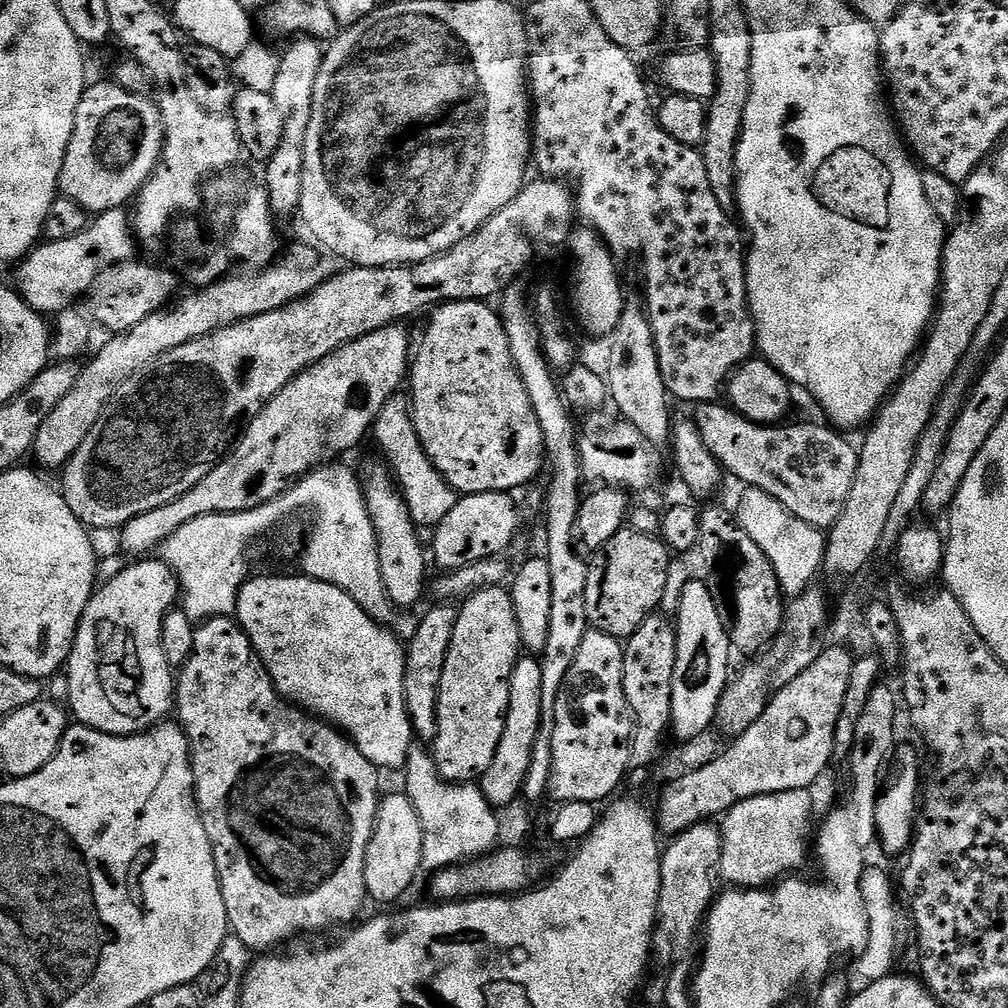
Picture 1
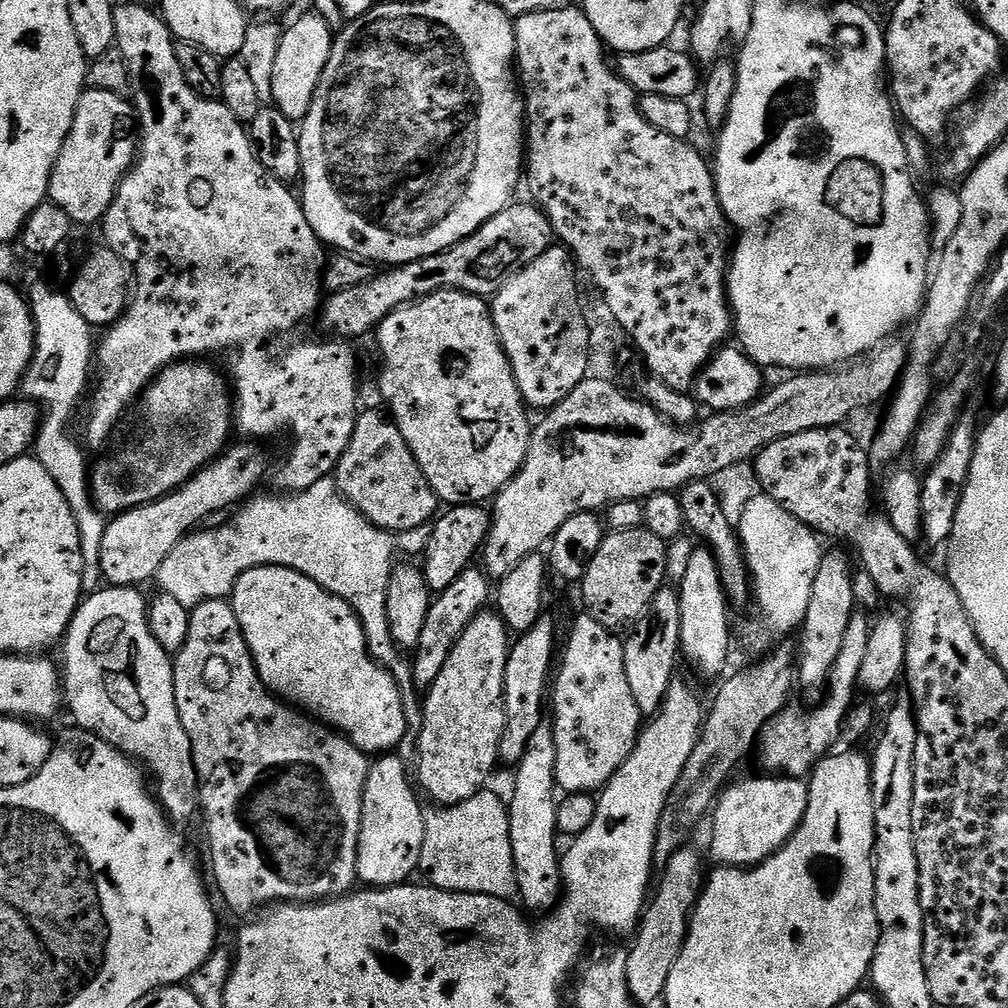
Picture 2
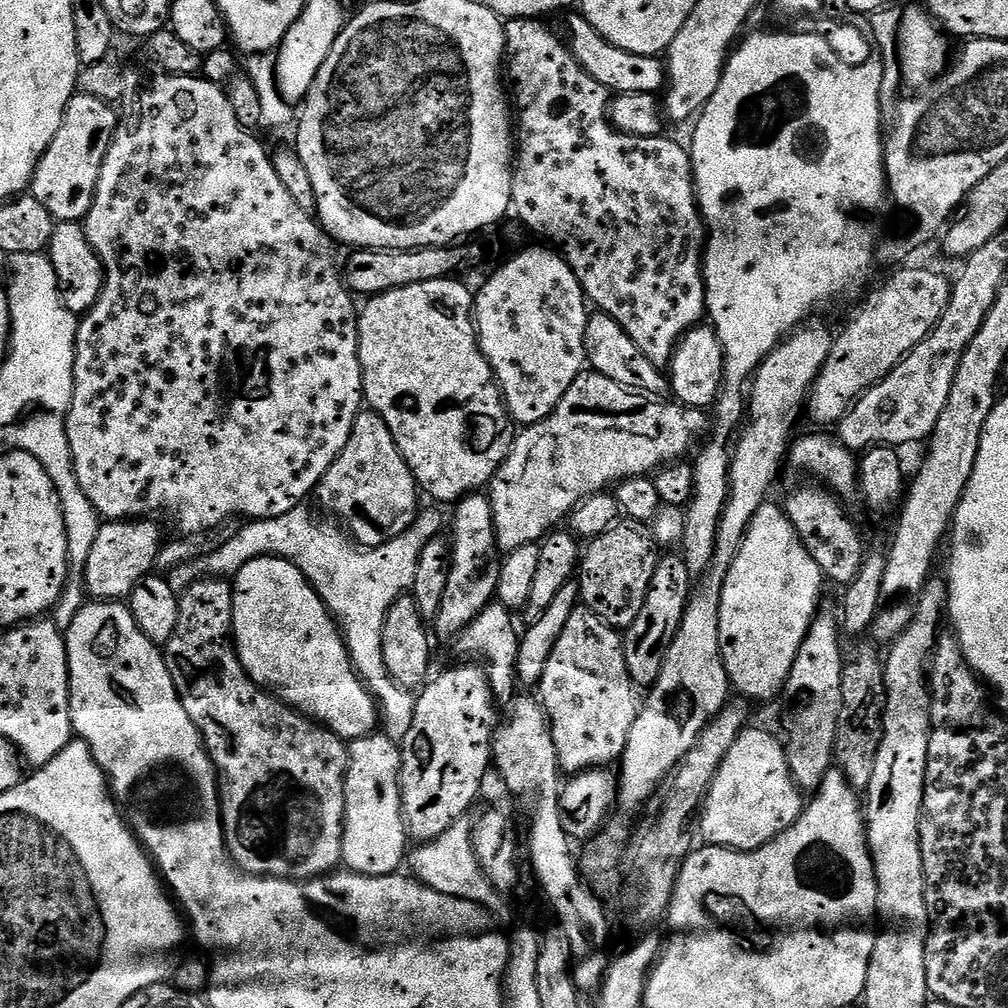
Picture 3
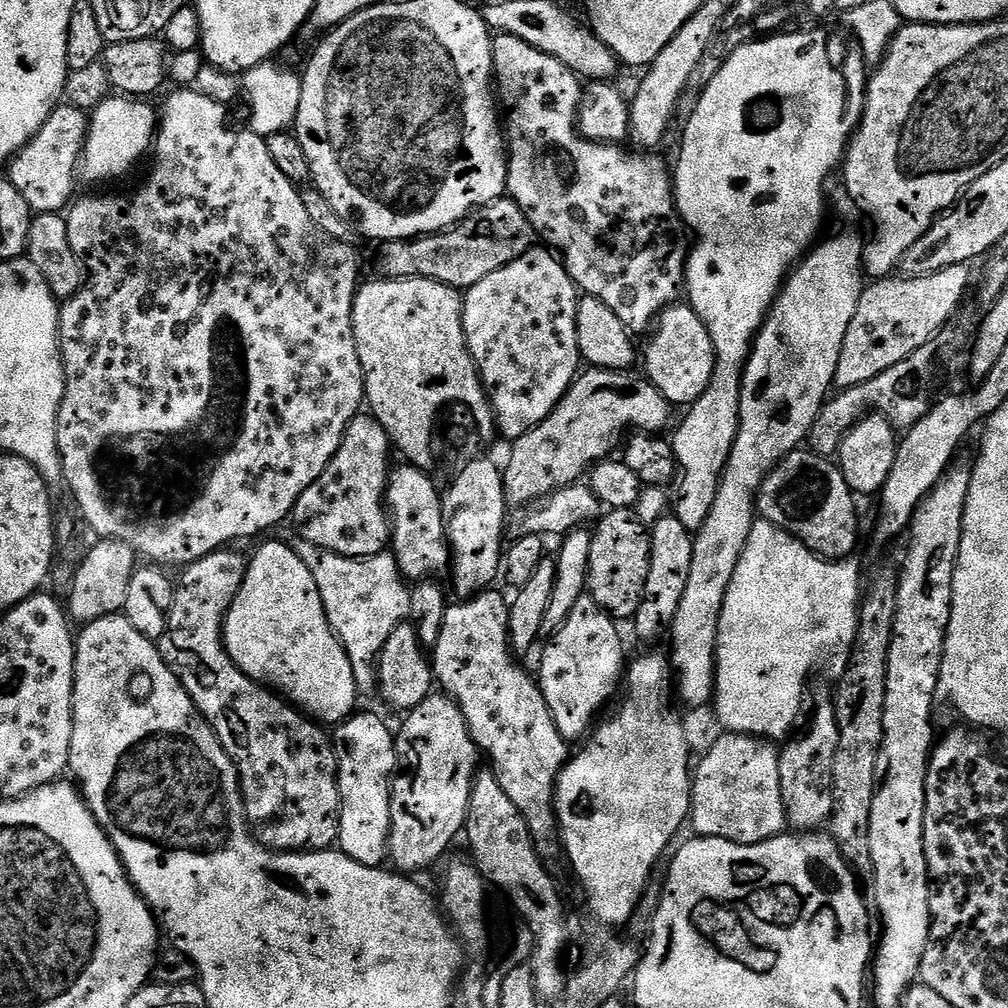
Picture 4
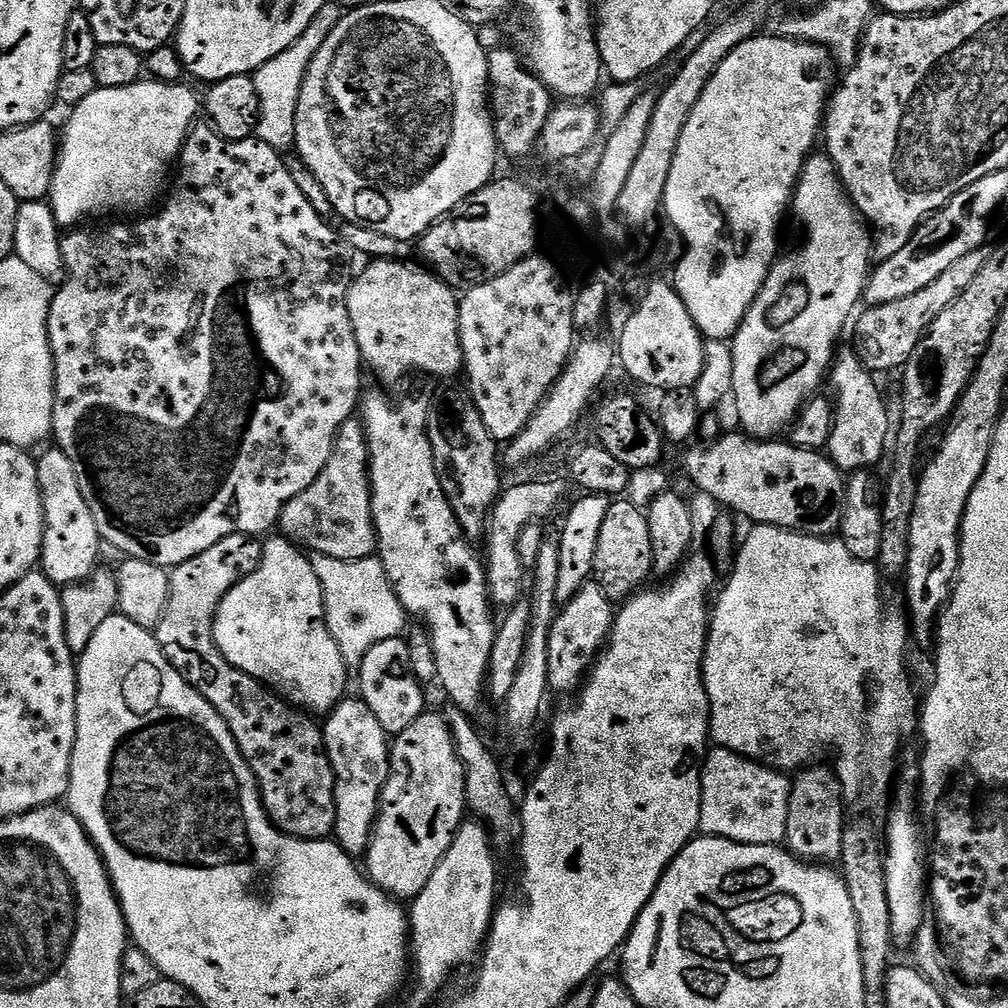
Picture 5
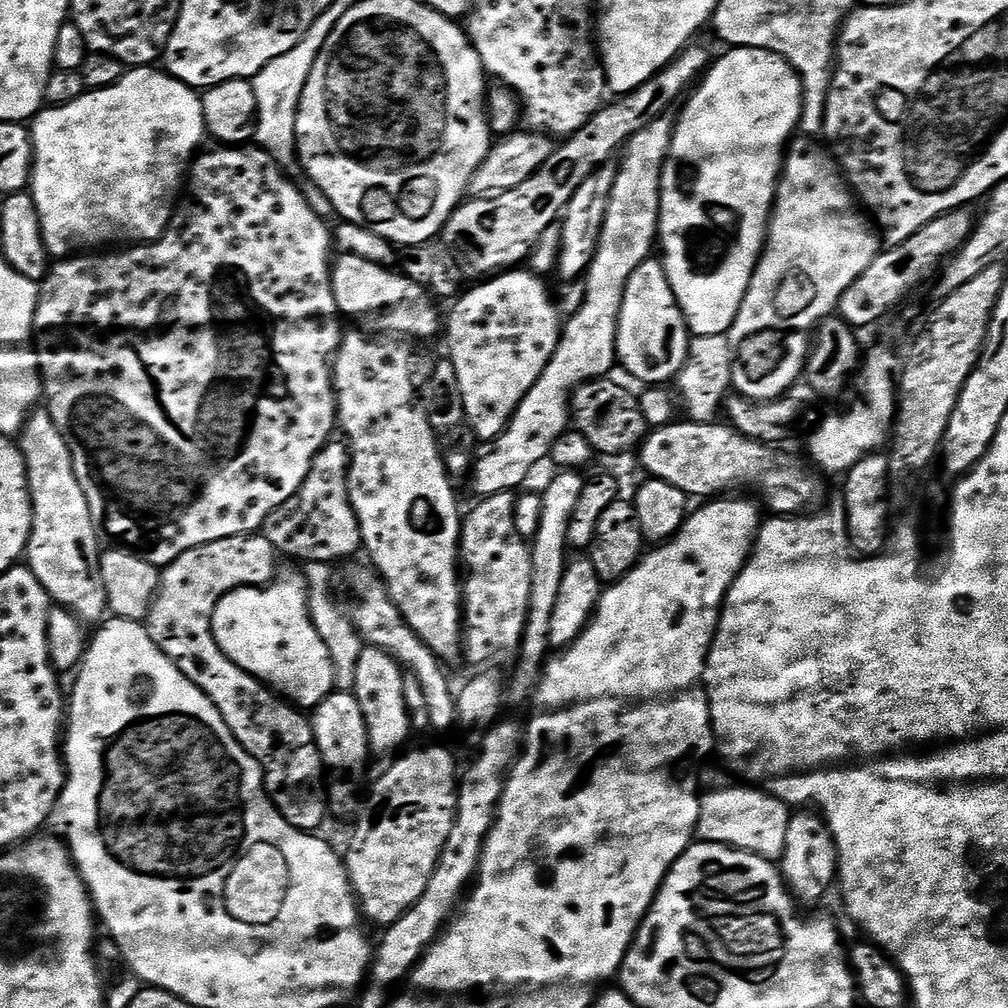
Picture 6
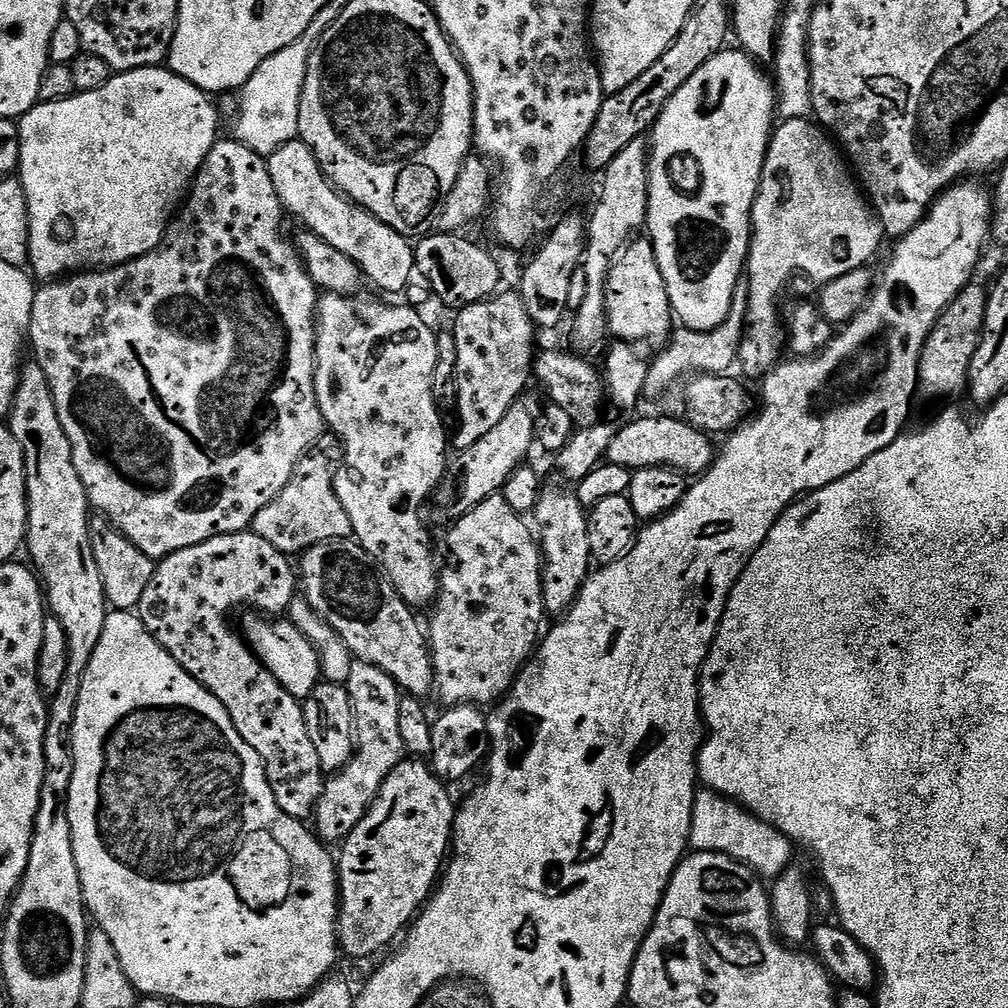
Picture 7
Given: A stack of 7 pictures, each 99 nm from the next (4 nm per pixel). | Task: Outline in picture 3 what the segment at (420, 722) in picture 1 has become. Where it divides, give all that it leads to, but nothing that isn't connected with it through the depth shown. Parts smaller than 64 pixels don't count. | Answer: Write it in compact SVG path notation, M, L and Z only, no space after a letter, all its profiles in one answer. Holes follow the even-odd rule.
M484 494L465 496L455 505L454 511L456 517L450 520L450 578L446 578L442 606L438 606L438 614L430 622L435 639L448 642L461 636L470 622L474 622L474 618L478 618L478 614L482 614L482 610L496 600L502 563L502 553L496 545L491 499Z

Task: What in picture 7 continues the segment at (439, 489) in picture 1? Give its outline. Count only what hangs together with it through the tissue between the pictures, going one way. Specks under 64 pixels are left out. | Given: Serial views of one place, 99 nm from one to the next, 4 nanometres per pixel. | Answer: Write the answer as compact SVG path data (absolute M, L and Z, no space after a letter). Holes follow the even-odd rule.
M309 454L298 462L290 482L252 519L251 531L257 532L270 546L285 554L303 554L319 544L346 540L352 536L350 514L338 502L334 467L324 456Z

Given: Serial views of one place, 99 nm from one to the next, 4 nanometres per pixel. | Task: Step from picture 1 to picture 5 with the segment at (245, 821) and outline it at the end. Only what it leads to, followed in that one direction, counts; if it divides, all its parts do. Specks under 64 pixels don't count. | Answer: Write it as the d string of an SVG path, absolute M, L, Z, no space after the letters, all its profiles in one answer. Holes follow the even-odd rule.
M239 532L230 538L222 538L222 542L214 542L210 550L202 550L202 554L171 569L168 601L162 618L154 629L154 635L164 651L164 657L172 663L174 670L178 670L185 682L194 686L194 690L198 690L198 694L202 694L202 698L206 698L206 702L210 702L210 706L214 706L214 710L226 722L230 734L244 755L244 761L256 776L260 785L260 801L264 803L264 809L272 823L286 836L297 836L300 840L322 840L331 837L336 831L336 799L332 793L336 785L336 775L330 766L328 751L324 749L321 725L311 715L280 699L260 681L250 678L245 672L226 662L226 658L216 649L216 639L212 633L212 621L216 619L216 611L222 598L226 598L226 594L238 581L256 569L261 547L259 539Z

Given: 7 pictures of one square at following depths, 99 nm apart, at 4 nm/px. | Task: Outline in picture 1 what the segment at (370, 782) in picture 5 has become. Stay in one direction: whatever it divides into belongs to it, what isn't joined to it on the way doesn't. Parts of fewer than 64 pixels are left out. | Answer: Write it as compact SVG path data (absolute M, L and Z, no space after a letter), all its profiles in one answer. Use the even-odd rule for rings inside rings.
M405 794L399 796L385 795L380 802L380 809L376 815L376 825L374 834L370 838L370 846L366 850L366 890L368 891L368 900L384 904L380 906L392 906L395 900L400 900L412 888L412 883L416 880L416 875L421 875L423 852L423 828L419 822L418 813L411 800Z

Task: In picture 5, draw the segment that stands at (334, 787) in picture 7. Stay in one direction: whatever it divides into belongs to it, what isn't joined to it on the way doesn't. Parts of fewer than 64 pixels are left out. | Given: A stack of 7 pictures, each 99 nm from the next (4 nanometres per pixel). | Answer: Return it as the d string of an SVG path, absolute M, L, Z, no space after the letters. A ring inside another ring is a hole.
M395 636L386 642L378 642L370 648L370 654L362 658L362 666L358 670L360 676L359 699L370 706L374 718L378 718L378 726L395 738L406 730L415 720L426 711L424 705L425 685L418 682L414 670L410 666L410 650L407 639Z

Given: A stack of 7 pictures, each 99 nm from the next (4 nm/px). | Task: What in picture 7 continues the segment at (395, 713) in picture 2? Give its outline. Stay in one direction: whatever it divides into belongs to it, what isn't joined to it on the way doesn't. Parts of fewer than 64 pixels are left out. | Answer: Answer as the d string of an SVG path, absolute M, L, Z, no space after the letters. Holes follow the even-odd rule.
M256 614L250 615L252 616L245 620L244 628L242 627L242 635L247 640L248 647L278 678L278 682L282 682L282 686L291 696L297 698L309 696L322 680L320 655L316 653L314 646L297 630L291 619L261 618Z

